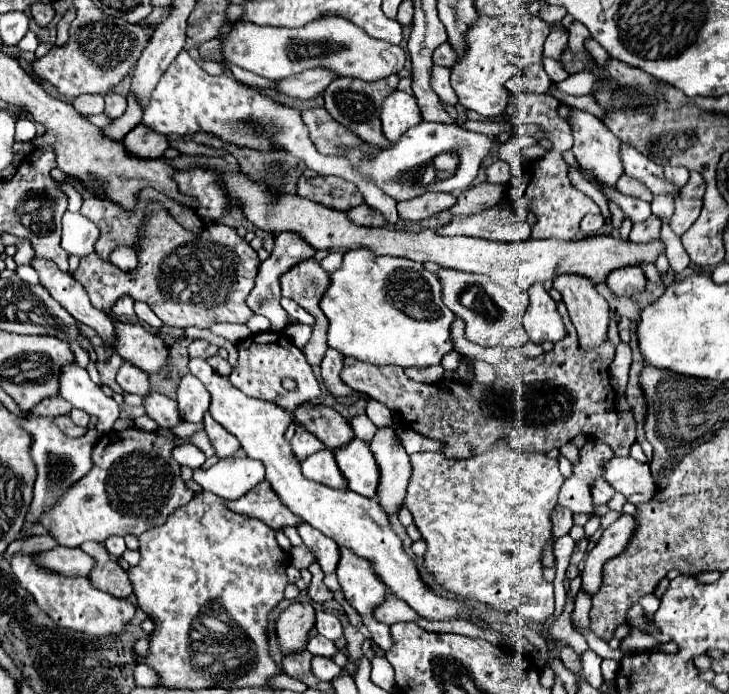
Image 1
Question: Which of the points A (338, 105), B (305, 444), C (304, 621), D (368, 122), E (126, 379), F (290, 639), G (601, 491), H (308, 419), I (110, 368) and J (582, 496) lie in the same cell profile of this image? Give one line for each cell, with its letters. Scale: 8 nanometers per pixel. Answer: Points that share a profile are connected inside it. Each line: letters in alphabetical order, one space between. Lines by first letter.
A D
B
C F
E
G
H
I
J

